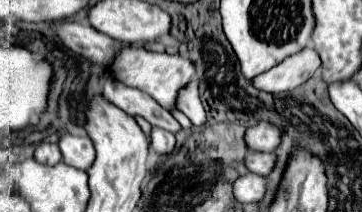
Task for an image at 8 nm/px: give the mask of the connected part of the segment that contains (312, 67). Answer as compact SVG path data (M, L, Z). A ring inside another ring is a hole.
M305 47L273 69L257 75L251 83L267 93L283 93L303 85L321 67L321 59L313 47Z

